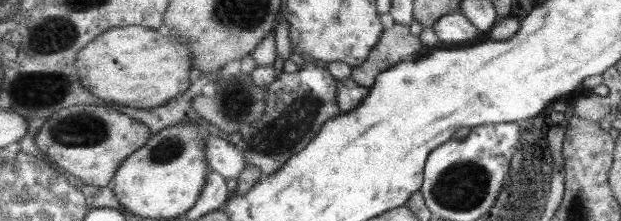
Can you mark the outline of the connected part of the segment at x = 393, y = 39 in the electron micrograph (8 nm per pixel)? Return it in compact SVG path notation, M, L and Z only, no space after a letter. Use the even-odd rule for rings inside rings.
M397 25L383 29L378 43L361 65L351 68L349 77L361 87L371 87L374 79L382 71L390 69L396 63L418 57L421 42L417 35L411 35L409 27Z

